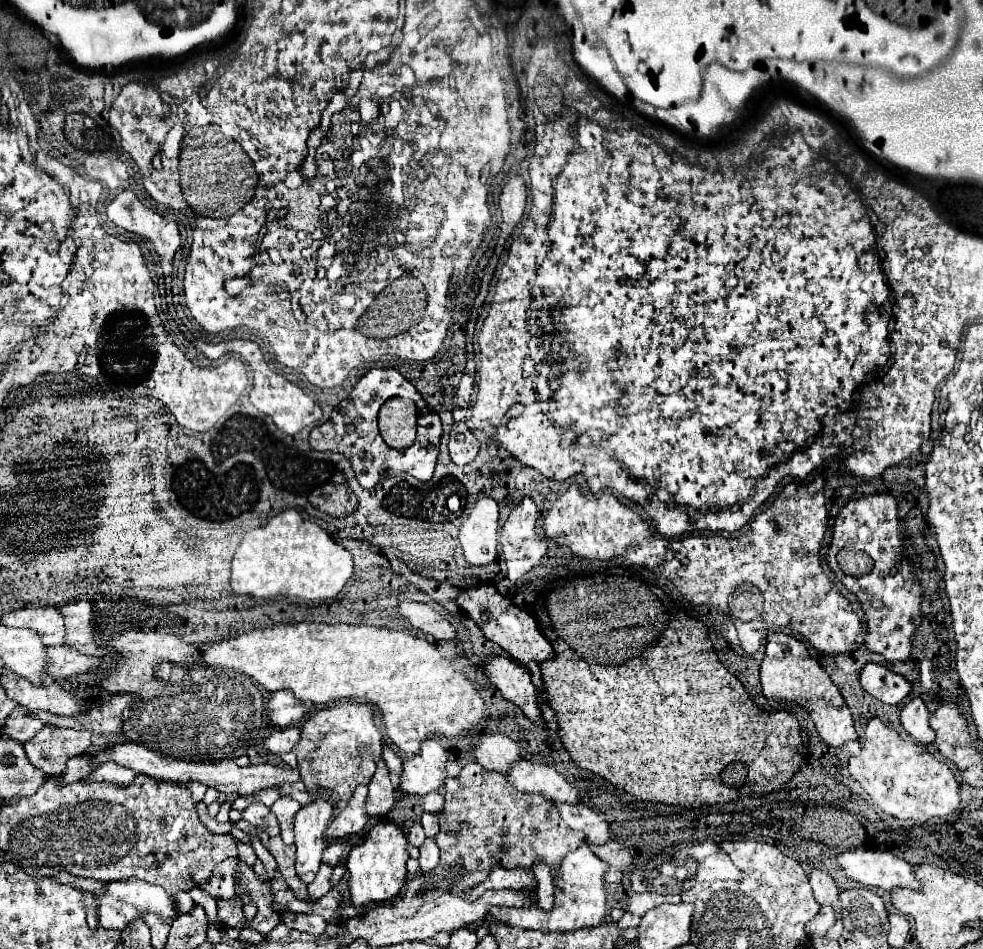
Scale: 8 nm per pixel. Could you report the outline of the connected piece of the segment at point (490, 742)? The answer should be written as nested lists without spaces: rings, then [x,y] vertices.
[[[487,733],[472,740],[474,759],[496,773],[508,773],[508,761],[520,759],[518,745],[502,733]]]

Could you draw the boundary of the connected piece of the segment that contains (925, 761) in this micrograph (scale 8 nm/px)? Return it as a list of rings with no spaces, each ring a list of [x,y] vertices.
[[[870,719],[864,727],[862,753],[858,757],[850,757],[848,773],[864,787],[884,813],[896,819],[928,821],[932,817],[952,815],[960,805],[958,783],[948,765],[938,761],[922,745],[902,739],[880,719]]]

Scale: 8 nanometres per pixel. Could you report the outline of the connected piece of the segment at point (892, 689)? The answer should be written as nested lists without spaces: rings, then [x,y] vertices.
[[[866,663],[862,667],[860,685],[866,693],[874,695],[886,705],[898,705],[910,693],[910,683],[902,675],[896,675],[876,663]]]

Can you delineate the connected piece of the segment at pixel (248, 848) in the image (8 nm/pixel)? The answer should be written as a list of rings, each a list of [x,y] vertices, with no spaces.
[[[237,839],[237,847],[239,849],[241,859],[248,865],[253,866],[257,860],[257,856],[254,853],[252,846],[242,840]]]

